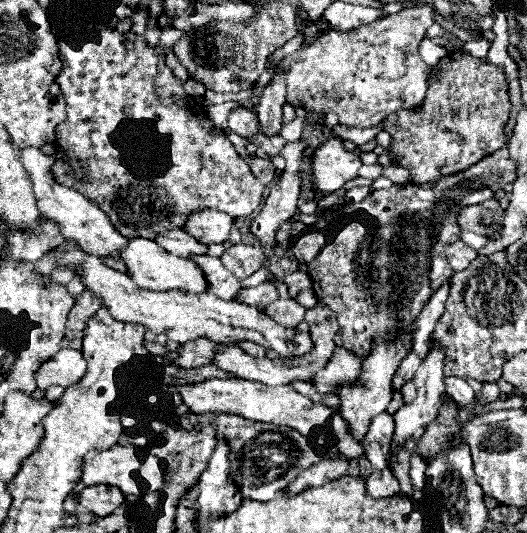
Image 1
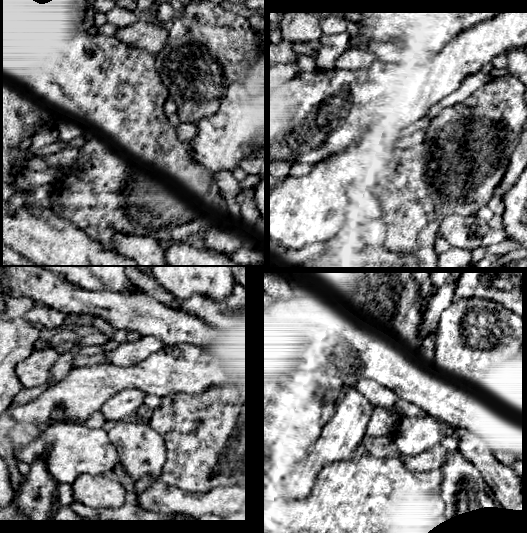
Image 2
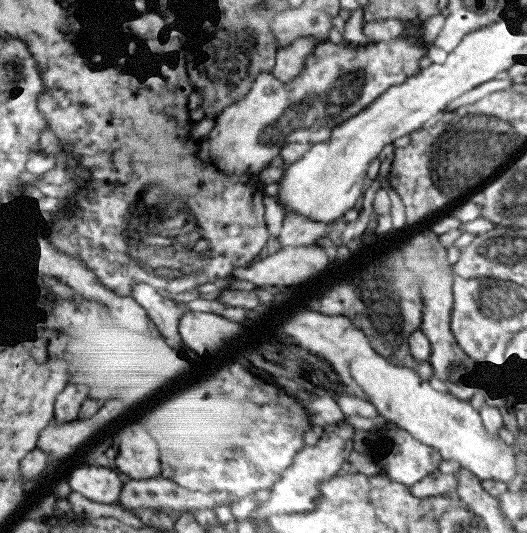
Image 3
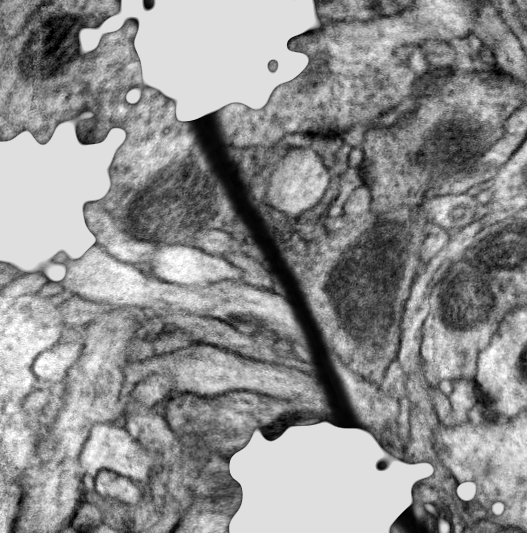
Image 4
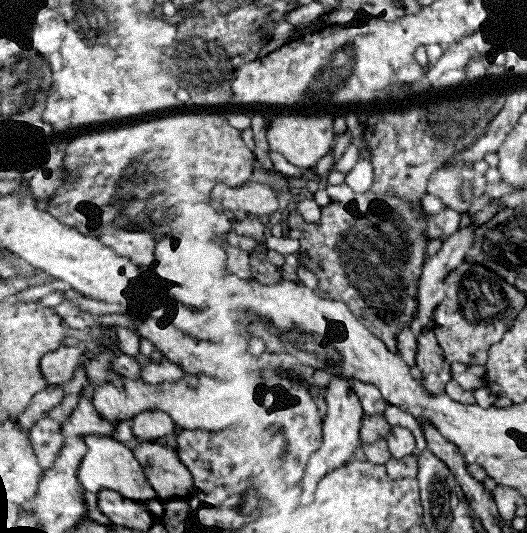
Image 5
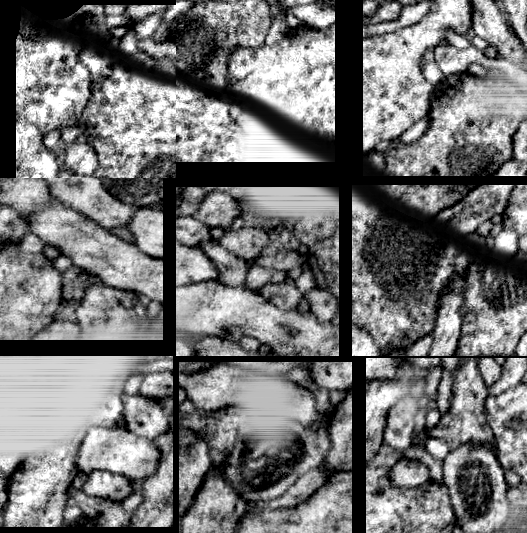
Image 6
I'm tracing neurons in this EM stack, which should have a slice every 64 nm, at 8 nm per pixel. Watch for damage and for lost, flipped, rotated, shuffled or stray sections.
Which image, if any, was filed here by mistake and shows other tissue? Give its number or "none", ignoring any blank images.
none

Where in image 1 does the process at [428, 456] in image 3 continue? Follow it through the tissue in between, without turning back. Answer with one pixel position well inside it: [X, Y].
[418, 470]

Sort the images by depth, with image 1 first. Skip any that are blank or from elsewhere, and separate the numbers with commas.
1, 6, 4, 5, 2, 3

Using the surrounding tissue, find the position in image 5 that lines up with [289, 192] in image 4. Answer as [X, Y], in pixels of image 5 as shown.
[297, 144]

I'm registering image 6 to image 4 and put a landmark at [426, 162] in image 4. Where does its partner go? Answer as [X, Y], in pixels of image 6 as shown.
[432, 194]

